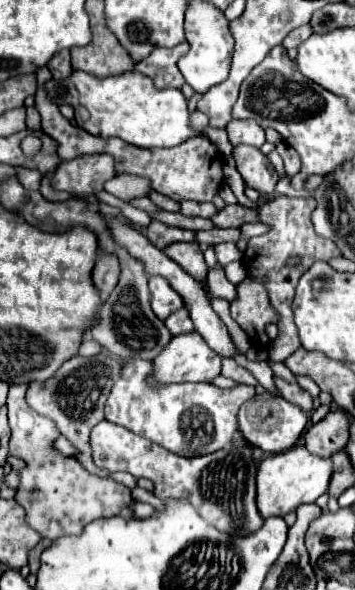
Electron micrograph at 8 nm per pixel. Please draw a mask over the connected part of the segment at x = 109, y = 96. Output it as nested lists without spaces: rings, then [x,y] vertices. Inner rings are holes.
[[[73,71],[73,75],[65,81],[55,81],[55,79],[49,81],[45,89],[53,99],[53,103],[71,105],[75,109],[77,125],[91,135],[103,139],[119,137],[131,145],[145,147],[145,149],[175,147],[191,137],[205,135],[217,145],[221,155],[224,157],[233,155],[233,145],[229,143],[225,129],[205,127],[203,131],[195,131],[189,123],[191,113],[187,109],[187,99],[183,97],[183,93],[173,87],[157,89],[155,83],[139,71],[127,71],[111,77],[95,77],[85,71]]]

